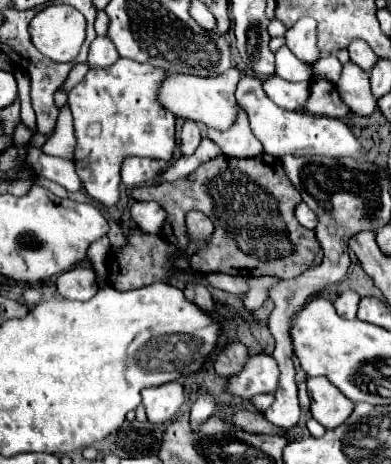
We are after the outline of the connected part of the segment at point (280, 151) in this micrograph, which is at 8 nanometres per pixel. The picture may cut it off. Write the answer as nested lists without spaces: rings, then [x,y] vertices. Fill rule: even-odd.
[[[243,76],[237,84],[235,97],[245,108],[249,122],[251,122],[251,130],[261,140],[263,150],[267,154],[273,154],[275,158],[283,158],[285,154],[291,154],[291,156],[315,156],[317,154],[317,156],[327,156],[327,158],[367,158],[361,142],[353,136],[353,132],[349,130],[349,126],[345,122],[327,118],[327,116],[313,116],[307,112],[287,112],[287,110],[279,108],[277,104],[273,104],[273,100],[269,100],[269,96],[261,88],[261,80],[257,76]]]

